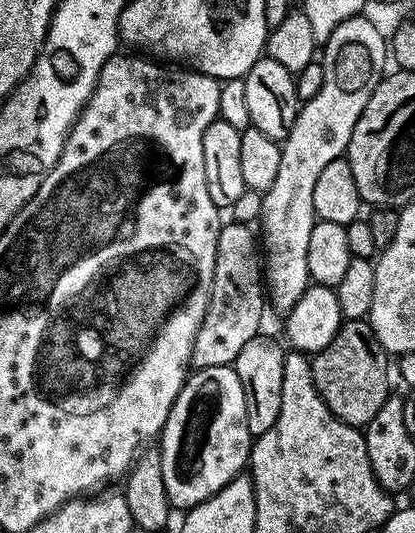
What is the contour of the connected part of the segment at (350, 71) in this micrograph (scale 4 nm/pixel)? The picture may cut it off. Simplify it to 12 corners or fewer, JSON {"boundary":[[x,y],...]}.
{"boundary":[[366,16],[328,36],[262,196],[269,309],[311,285],[316,180],[388,70]]}

